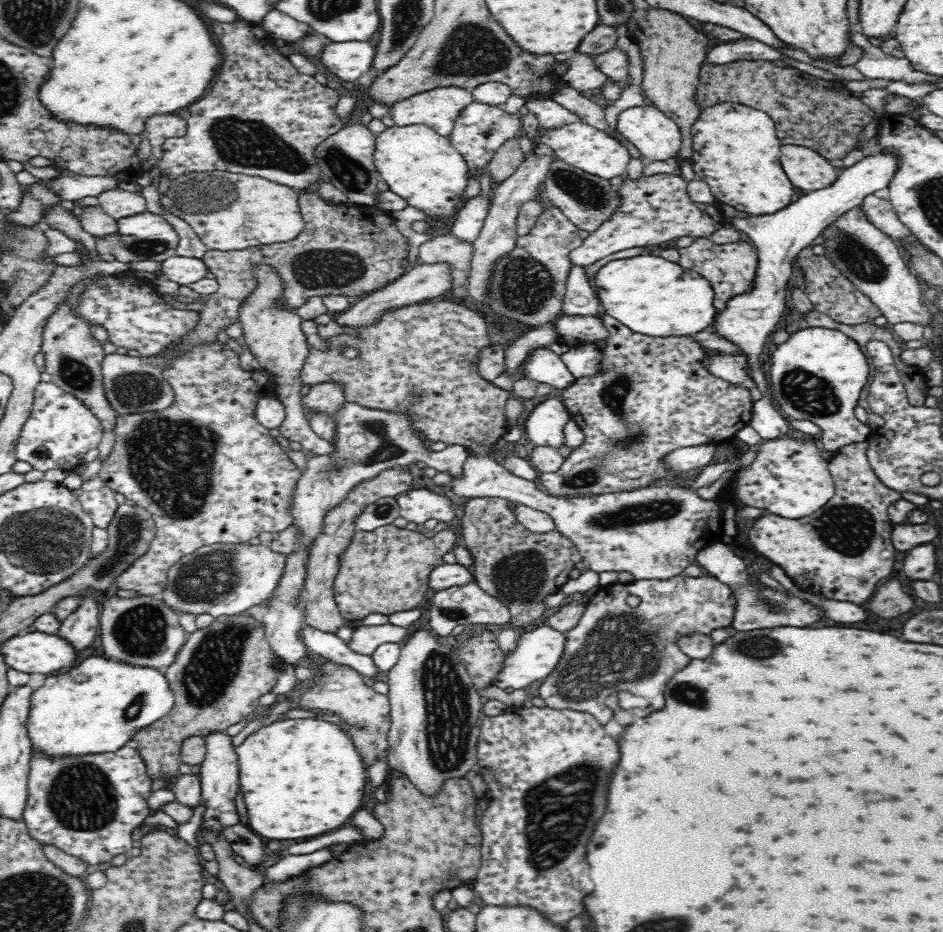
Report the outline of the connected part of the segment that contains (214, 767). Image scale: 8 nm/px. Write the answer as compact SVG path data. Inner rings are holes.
M214 731L204 737L206 743L206 756L198 765L197 771L200 775L200 789L202 789L201 803L205 803L206 812L202 817L202 824L196 834L199 846L206 843L204 832L214 832L224 835L224 828L230 828L240 824L238 812L236 810L236 794L240 790L239 784L239 764L232 737L226 731Z

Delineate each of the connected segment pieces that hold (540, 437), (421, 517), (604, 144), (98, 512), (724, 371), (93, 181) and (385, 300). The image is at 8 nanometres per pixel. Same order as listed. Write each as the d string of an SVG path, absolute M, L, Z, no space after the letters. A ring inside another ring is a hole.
M546 398L530 410L523 428L525 440L558 449L565 443L563 428L570 419L565 405L558 398Z
M413 489L397 497L400 516L414 524L424 524L426 520L447 522L454 518L454 505L446 495L428 489Z
M583 120L570 123L564 128L544 132L540 138L541 142L552 148L555 158L576 167L580 171L588 172L604 179L615 176L626 177L628 164L630 164L630 153L620 141L609 134L586 124Z
M100 478L84 482L81 489L77 497L82 508L90 515L95 528L106 529L118 510L116 493Z
M717 351L716 355L711 355L703 361L703 366L709 371L709 374L719 379L724 379L724 381L734 383L734 385L748 387L753 401L758 402L762 399L762 392L758 391L752 378L746 354L730 355Z
M62 175L46 179L45 184L61 200L80 200L86 196L100 196L103 192L118 188L120 180L115 176Z
M438 262L438 264L420 264L413 267L409 272L400 278L388 283L384 288L377 289L372 295L369 295L352 305L348 310L334 315L333 318L340 326L349 326L350 328L362 328L376 324L382 314L390 312L400 307L411 304L418 304L436 298L444 294L446 290L453 285L453 274L451 274L451 264Z

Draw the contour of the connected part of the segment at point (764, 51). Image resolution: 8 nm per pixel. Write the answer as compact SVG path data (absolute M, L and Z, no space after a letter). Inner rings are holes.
M742 37L713 47L707 54L706 61L712 65L726 64L737 60L769 60L782 63L782 55L776 48L760 40Z

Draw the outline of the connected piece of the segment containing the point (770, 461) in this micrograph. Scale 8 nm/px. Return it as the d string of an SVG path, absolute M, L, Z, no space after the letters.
M804 438L772 439L762 441L758 445L756 459L750 466L744 466L737 471L734 479L735 494L740 502L745 506L754 506L762 508L774 514L780 514L784 518L804 518L808 514L816 512L821 506L824 506L835 493L835 484L831 473L829 472L829 461L822 457L822 451Z

